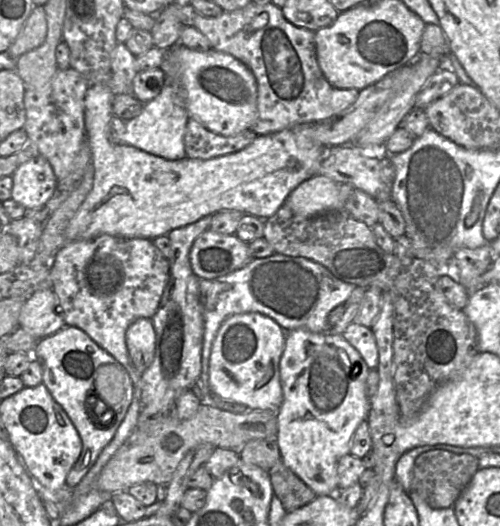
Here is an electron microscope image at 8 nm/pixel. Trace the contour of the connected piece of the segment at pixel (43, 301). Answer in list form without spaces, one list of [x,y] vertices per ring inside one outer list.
[[[52,289],[35,292],[21,308],[19,327],[38,340],[55,334],[64,326],[58,297]]]

